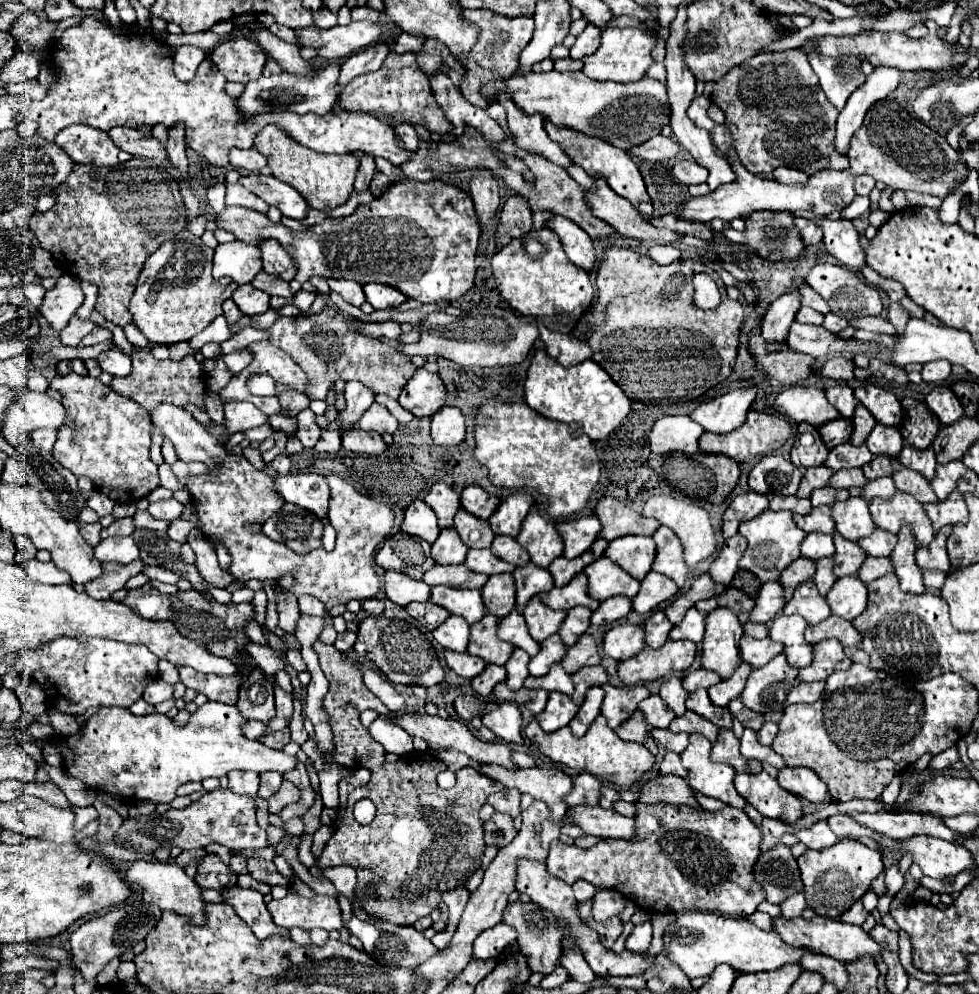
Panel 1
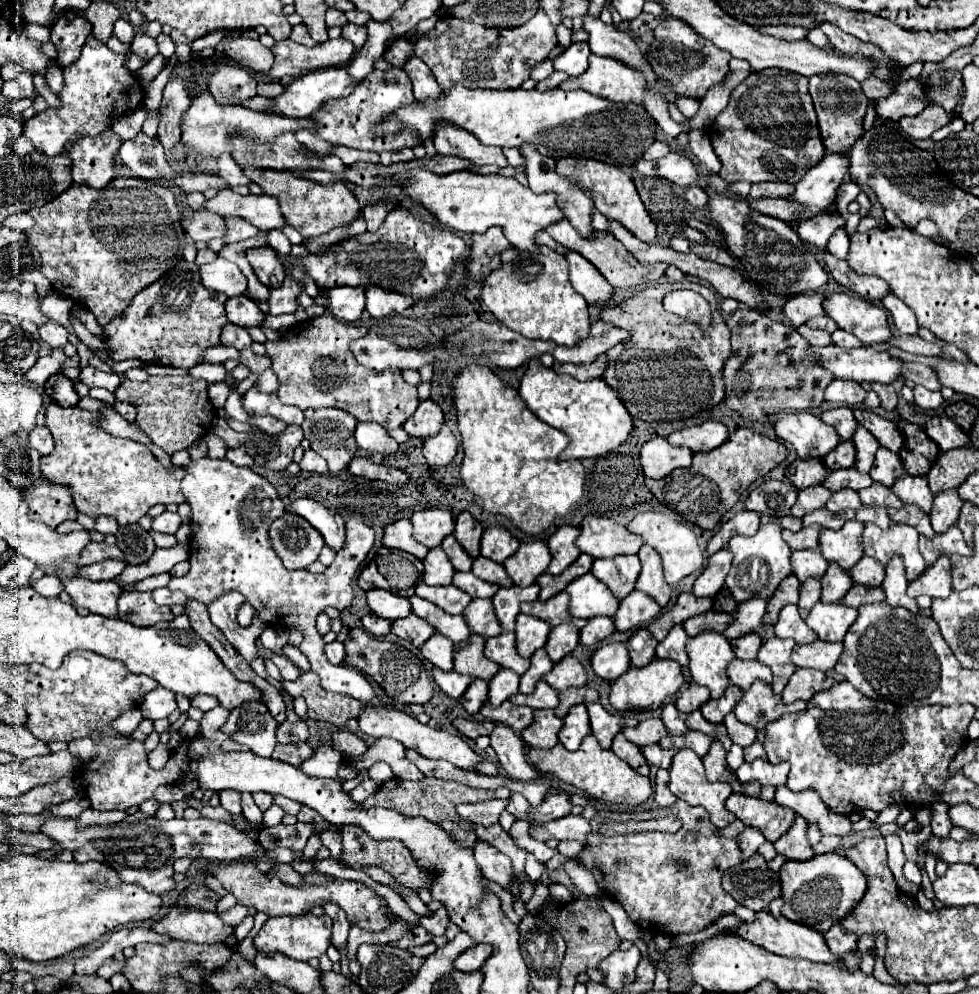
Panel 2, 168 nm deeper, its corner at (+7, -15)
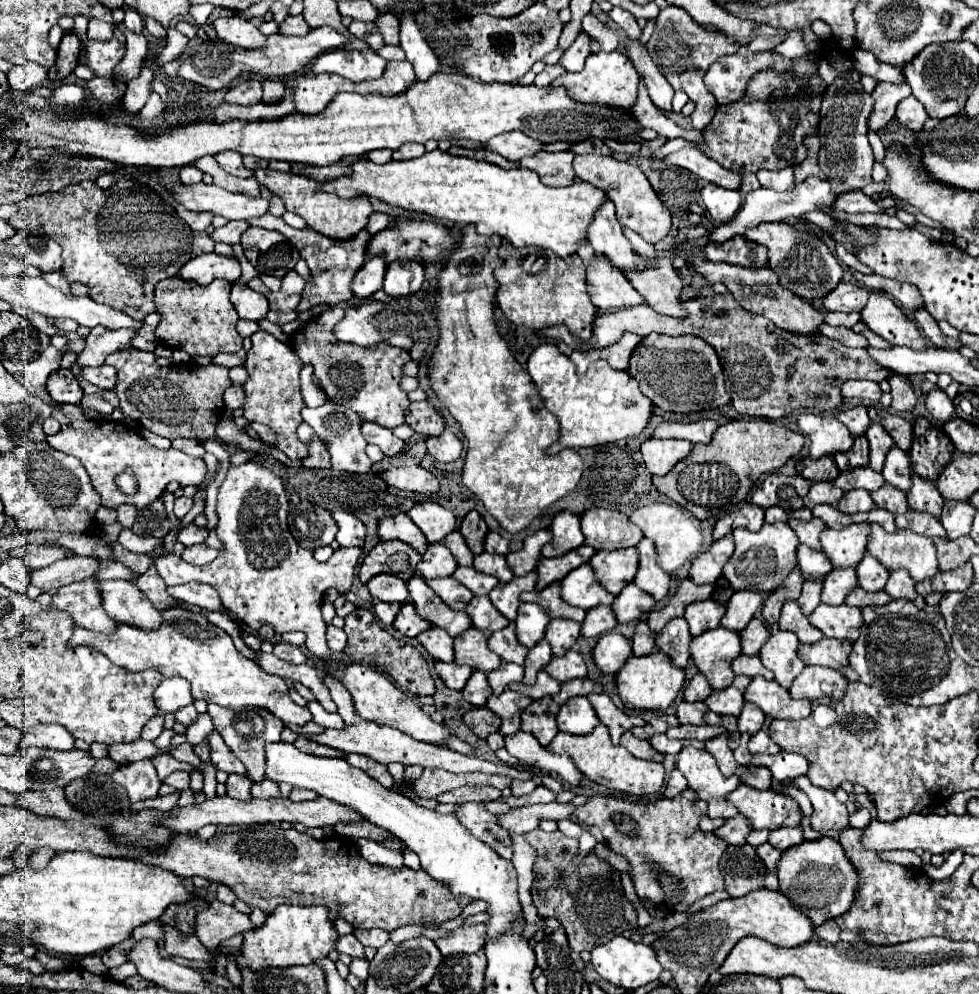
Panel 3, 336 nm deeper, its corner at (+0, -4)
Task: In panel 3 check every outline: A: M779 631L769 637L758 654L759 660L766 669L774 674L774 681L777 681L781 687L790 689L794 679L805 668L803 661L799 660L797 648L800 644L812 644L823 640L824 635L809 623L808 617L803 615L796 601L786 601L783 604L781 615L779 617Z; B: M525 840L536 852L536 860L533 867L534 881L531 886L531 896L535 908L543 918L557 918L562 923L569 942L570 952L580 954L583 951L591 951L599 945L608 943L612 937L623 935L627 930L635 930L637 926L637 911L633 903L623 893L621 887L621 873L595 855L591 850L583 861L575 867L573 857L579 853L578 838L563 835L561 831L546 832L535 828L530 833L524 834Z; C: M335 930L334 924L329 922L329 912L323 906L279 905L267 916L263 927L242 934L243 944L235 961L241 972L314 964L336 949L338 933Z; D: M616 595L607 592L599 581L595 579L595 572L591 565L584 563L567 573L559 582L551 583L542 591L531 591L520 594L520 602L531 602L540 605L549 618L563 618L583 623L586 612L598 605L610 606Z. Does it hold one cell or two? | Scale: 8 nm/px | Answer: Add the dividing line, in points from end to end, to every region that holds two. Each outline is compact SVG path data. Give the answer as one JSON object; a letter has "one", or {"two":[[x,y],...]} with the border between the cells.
{"A":{"two":[[779,630],[791,632],[800,643]]},"B":"one","C":"one","D":{"two":[[558,582],[560,596],[568,604],[578,606],[586,611]]}}

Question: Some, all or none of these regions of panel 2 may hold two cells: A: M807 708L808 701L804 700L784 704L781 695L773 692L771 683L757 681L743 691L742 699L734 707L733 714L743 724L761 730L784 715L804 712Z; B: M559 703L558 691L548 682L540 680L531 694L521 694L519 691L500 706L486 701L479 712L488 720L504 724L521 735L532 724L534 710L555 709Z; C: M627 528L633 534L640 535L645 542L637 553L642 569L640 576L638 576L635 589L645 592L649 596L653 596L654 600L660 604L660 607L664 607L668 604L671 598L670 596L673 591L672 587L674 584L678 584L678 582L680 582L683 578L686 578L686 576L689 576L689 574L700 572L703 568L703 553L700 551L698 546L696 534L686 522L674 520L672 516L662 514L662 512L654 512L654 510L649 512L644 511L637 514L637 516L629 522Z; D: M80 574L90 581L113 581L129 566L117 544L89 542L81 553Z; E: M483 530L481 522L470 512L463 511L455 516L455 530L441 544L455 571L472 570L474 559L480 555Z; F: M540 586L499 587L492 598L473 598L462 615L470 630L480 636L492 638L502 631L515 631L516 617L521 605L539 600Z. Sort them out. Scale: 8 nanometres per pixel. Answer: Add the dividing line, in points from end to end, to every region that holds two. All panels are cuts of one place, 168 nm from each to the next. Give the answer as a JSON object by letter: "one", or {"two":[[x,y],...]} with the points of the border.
{"A":"one","B":{"two":[[508,701],[517,705],[528,705],[533,710]]},"C":{"two":[[645,543],[651,545],[660,556],[663,577],[671,587]]},"D":{"two":[[124,560],[105,558],[81,567]]},"E":{"two":[[453,534],[455,539],[474,558]]},"F":{"two":[[492,598],[491,602],[495,615],[503,630]]}}

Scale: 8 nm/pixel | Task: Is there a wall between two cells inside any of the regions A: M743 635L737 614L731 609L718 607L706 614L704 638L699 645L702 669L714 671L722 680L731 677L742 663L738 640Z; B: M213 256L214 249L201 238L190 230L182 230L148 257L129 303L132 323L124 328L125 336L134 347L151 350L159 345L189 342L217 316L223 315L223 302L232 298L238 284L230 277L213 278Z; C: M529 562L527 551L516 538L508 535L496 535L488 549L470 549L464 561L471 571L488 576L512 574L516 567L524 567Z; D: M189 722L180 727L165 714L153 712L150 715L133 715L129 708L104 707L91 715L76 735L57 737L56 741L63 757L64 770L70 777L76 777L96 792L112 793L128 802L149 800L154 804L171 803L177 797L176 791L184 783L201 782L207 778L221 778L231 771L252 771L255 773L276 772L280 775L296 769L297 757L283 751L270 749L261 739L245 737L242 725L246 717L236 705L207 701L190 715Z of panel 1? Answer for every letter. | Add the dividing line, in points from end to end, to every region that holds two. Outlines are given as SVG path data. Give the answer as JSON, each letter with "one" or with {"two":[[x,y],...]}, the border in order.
{"A":"one","B":{"two":[[133,322],[143,334],[155,345]]},"C":{"two":[[490,548],[500,559],[516,566]]},"D":"one"}

